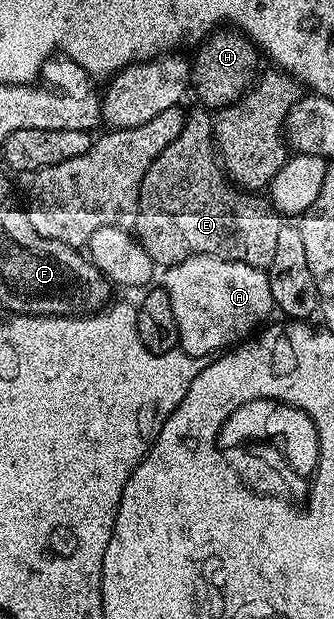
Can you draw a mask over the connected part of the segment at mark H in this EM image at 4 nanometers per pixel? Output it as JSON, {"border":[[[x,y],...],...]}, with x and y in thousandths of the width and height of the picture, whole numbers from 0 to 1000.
{"border":[[[665,44],[626,55],[590,79],[593,87],[575,92],[569,108],[569,144],[608,163],[596,165],[620,178],[650,179],[674,170],[707,166],[760,136],[775,116],[778,81],[737,55],[698,44]]]}

